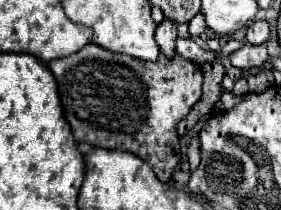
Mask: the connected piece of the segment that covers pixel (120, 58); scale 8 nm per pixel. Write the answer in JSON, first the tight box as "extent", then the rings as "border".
{"extent":[47,44,203,182],"border":[[[87,44],[77,54],[51,60],[47,68],[53,72],[57,86],[59,86],[59,98],[63,106],[63,114],[69,122],[71,134],[79,142],[87,142],[97,148],[111,148],[111,150],[127,150],[145,160],[155,176],[161,182],[169,182],[173,170],[181,162],[181,146],[177,136],[177,122],[189,114],[193,104],[201,98],[201,84],[203,84],[203,72],[199,64],[193,64],[179,54],[169,60],[165,54],[161,54],[155,62],[141,62],[125,54],[109,52],[105,48],[99,48],[97,44]]]}

